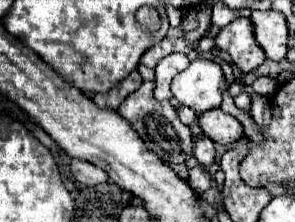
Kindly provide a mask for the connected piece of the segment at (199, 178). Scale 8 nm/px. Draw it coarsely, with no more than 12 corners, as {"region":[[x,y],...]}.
{"region":[[201,165],[189,169],[189,185],[197,195],[211,187],[211,175]]}

